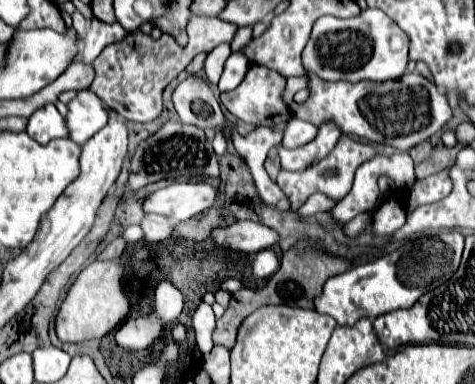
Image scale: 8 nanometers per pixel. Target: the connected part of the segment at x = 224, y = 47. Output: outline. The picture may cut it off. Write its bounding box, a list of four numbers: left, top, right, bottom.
[205,43,231,85]

